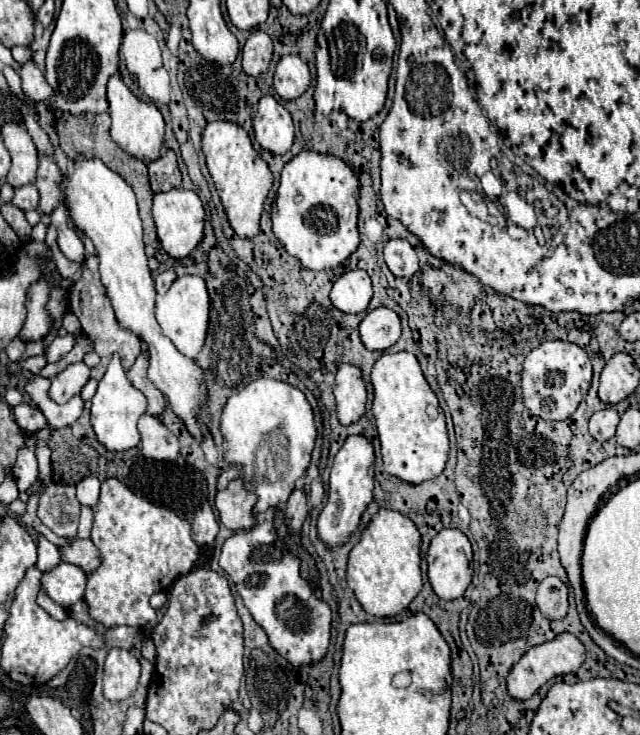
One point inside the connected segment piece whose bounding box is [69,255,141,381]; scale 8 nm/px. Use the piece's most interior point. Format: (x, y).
(88, 300)

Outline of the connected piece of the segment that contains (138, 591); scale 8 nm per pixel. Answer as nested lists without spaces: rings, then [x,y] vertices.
[[[105,479],[101,483],[101,497],[97,505],[91,507],[95,513],[93,529],[91,529],[91,541],[99,547],[103,563],[97,571],[93,571],[87,579],[87,591],[85,601],[89,605],[89,613],[95,621],[103,623],[105,627],[113,625],[149,625],[155,629],[157,625],[157,613],[149,605],[149,597],[163,587],[169,589],[173,581],[179,575],[189,573],[197,561],[199,561],[199,545],[191,539],[191,523],[179,515],[175,515],[171,509],[159,507],[149,503],[143,497],[137,497],[125,483],[117,479]]]

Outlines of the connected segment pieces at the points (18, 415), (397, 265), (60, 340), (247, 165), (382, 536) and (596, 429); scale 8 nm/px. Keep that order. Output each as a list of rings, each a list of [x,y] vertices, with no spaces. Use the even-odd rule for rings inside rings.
[[[21,403],[15,407],[15,421],[21,429],[27,429],[27,431],[43,429],[47,425],[43,413],[31,403]]]
[[[393,239],[385,243],[385,263],[395,277],[411,277],[419,271],[419,259],[415,247],[409,241]]]
[[[73,335],[55,337],[55,339],[53,339],[53,343],[51,343],[51,347],[49,347],[47,361],[49,361],[49,363],[59,361],[63,355],[67,355],[67,353],[73,349],[73,343],[75,343],[75,337],[73,337]]]
[[[233,121],[207,123],[201,141],[209,173],[221,195],[231,227],[239,237],[255,237],[259,233],[263,203],[273,187],[273,173],[269,171],[269,165],[253,149],[249,133],[241,125],[235,125]]]
[[[379,509],[347,557],[347,583],[363,609],[375,617],[395,617],[421,591],[421,533],[401,511]]]
[[[605,407],[603,411],[597,411],[591,415],[589,419],[589,433],[599,439],[599,441],[607,441],[615,435],[619,423],[619,413],[615,407]]]

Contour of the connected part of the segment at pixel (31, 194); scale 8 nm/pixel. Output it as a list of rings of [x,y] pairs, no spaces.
[[[33,183],[29,185],[23,185],[19,189],[15,189],[15,197],[11,201],[13,205],[17,205],[21,211],[27,211],[27,209],[35,209],[37,203],[39,203],[39,191],[35,189]]]

